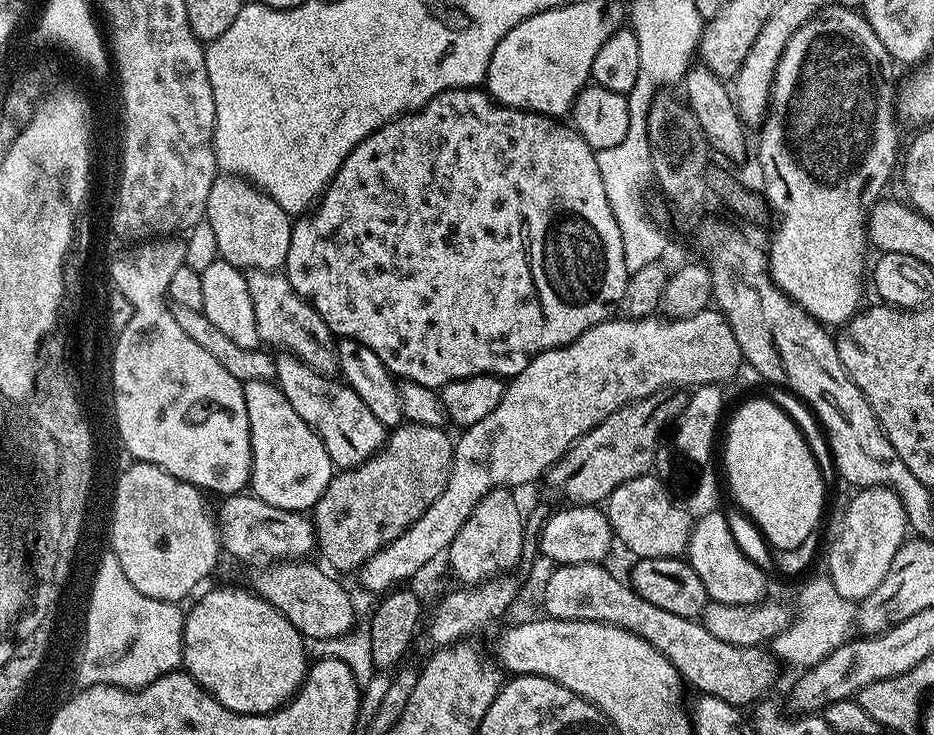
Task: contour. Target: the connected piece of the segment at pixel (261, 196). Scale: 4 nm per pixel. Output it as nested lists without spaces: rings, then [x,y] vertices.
[[[231,174],[217,175],[204,214],[210,230],[214,230],[214,238],[218,238],[219,259],[241,270],[257,272],[274,272],[287,265],[293,217],[251,180]]]

